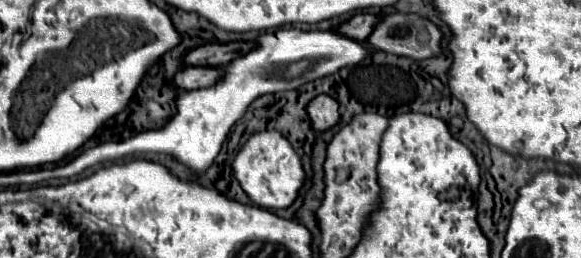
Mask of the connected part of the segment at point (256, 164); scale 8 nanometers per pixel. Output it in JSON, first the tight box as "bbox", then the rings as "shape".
{"bbox":[231,129,305,209],"shape":[[[275,129],[255,131],[235,155],[231,167],[247,197],[263,209],[287,209],[289,205],[293,205],[299,189],[305,183],[305,169],[301,165],[299,153],[293,149],[291,141]]]}

